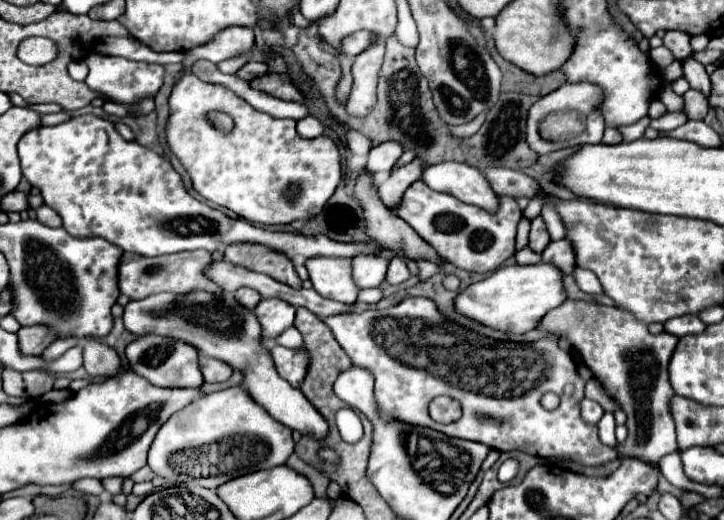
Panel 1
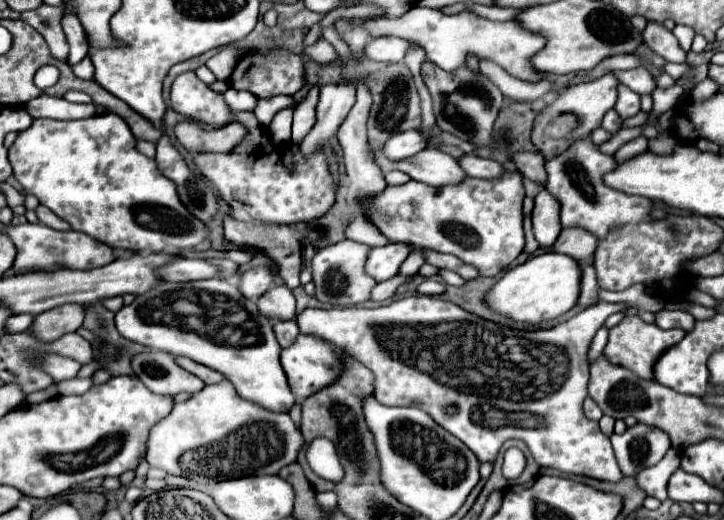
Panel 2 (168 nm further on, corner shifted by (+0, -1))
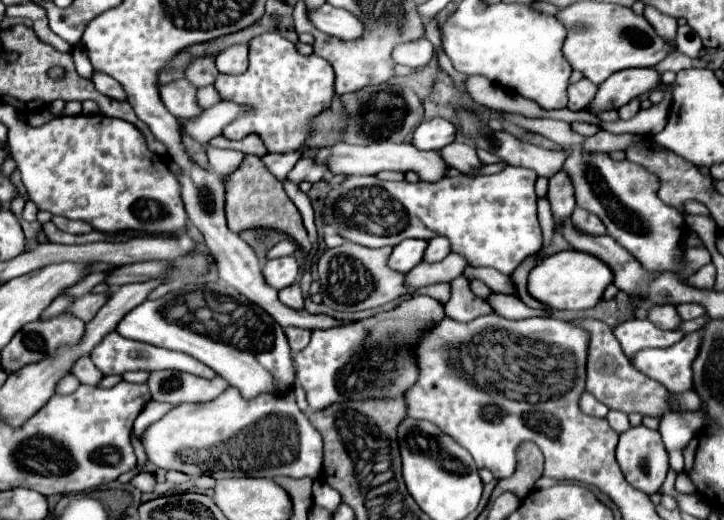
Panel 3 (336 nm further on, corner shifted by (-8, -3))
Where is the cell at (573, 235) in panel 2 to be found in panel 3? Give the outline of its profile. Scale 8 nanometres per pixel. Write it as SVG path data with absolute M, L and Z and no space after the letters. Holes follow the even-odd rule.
M576 208L574 214L572 214L572 224L578 232L582 234L590 234L590 236L604 236L606 234L606 228L604 224L600 224L600 220L596 216L592 216L590 212L586 210L580 210Z

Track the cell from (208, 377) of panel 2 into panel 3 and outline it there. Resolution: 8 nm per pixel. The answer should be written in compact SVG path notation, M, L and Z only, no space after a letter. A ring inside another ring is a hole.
M110 332L108 336L104 336L104 340L92 350L90 354L94 364L104 364L104 368L98 368L100 372L104 370L104 374L122 374L128 370L180 370L180 372L188 372L194 376L202 376L202 378L216 378L216 372L212 368L208 368L206 364L194 360L188 354L182 352L172 352L166 348L158 348L146 342L136 342L136 340L128 340L122 338L118 332ZM106 364L118 364L118 366L106 366Z

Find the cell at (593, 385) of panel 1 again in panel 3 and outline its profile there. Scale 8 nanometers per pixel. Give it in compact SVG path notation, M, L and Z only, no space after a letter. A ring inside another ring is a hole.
M578 320L590 332L590 350L588 350L588 378L586 390L594 394L602 404L610 410L618 410L624 414L638 412L642 416L662 418L664 414L672 412L672 392L668 392L660 382L644 376L622 352L612 328L600 320Z

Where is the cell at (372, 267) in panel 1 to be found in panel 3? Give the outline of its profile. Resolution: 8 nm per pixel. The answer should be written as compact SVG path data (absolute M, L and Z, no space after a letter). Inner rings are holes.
M404 240L404 242L400 242L392 250L392 256L388 258L388 266L396 272L404 272L404 274L410 272L422 260L426 246L428 246L426 240Z

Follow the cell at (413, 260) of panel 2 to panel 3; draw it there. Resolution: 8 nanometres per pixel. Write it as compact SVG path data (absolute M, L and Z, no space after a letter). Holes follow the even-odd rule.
M432 238L430 242L428 242L428 248L426 248L426 252L424 252L424 262L440 262L440 260L444 260L446 256L450 254L450 244L448 244L448 240L446 238Z

